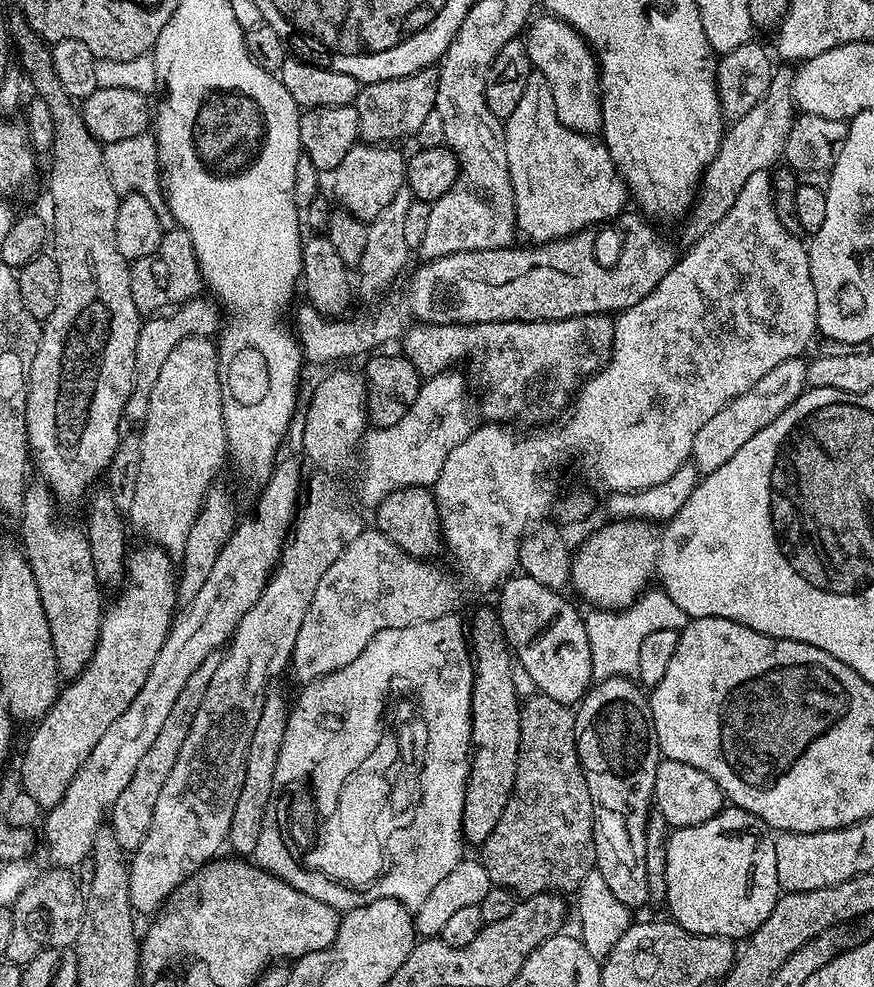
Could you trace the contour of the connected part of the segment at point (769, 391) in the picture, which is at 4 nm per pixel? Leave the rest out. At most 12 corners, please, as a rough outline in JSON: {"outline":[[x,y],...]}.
{"outline":[[787,359],[714,414],[694,438],[703,475],[734,458],[806,390]]}

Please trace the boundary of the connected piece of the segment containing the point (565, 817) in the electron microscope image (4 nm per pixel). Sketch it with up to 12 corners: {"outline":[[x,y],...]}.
{"outline":[[532,694],[514,790],[479,845],[495,887],[572,894],[595,869],[576,713]]}

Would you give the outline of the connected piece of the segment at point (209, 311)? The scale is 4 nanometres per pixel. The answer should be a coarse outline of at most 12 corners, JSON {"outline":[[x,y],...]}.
{"outline":[[198,295],[141,323],[137,377],[125,417],[143,421],[170,350],[222,327],[215,299]]}

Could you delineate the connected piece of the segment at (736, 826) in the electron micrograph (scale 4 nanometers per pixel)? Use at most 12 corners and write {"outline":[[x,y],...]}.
{"outline":[[726,806],[677,828],[666,909],[703,936],[747,938],[782,895],[776,842]]}

